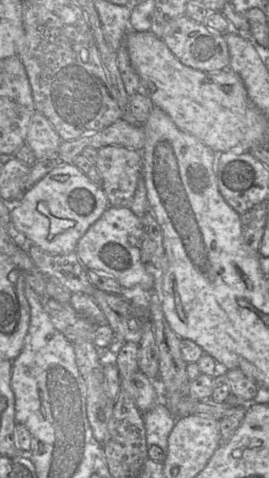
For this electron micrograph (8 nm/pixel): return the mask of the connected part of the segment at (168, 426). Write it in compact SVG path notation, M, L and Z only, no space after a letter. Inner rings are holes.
M155 404L151 410L143 414L143 421L148 447L158 446L166 455L168 436L175 425L176 418L165 406Z

